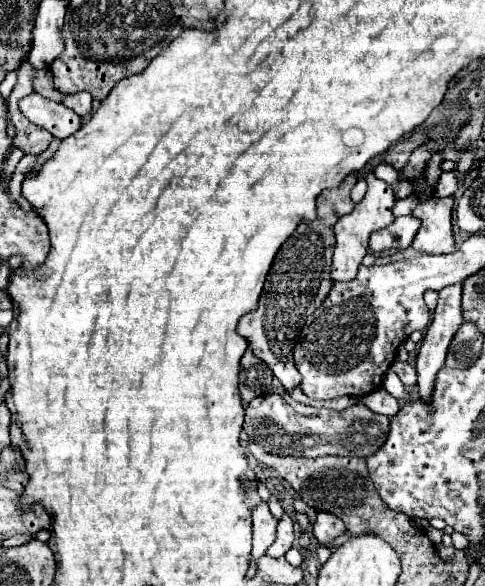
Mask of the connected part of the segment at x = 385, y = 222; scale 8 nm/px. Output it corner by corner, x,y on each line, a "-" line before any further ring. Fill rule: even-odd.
374,172
366,174
366,182
368,182
366,196
354,206
354,210
350,214
344,214
334,224
334,234
336,234
336,246
334,246
334,258
332,258
332,280
334,282
352,280
356,276
356,270
358,270
362,258
368,252
368,236
374,230
382,230
394,222
394,214
392,214
392,206
396,202
394,188
390,184
386,184
384,180
376,178

